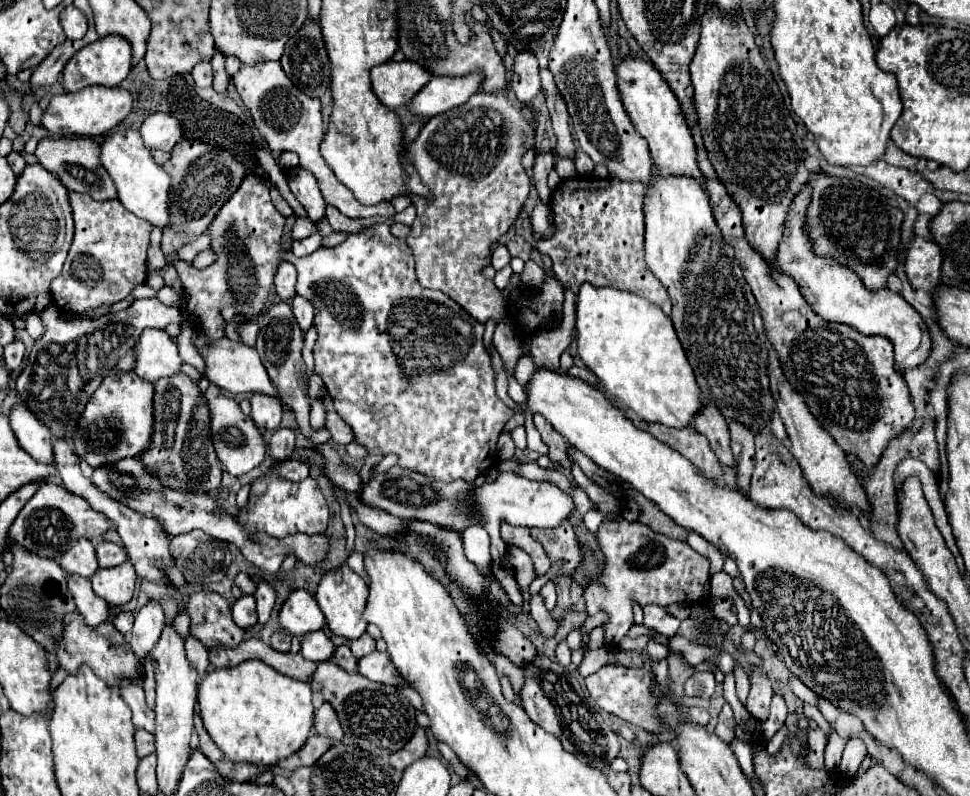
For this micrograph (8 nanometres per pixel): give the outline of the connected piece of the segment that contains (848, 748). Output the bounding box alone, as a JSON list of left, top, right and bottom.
[842,737,867,779]

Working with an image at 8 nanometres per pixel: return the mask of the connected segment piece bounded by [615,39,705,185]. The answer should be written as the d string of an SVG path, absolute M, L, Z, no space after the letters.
M619 39L619 55L621 55L621 63L619 63L619 67L615 67L617 89L619 89L621 101L625 105L625 111L631 117L633 127L649 143L653 163L659 167L661 173L691 175L703 185L705 179L703 179L703 175L701 175L701 171L697 167L695 143L691 139L691 131L689 131L689 127L685 123L683 111L679 107L677 97L673 95L669 83L655 69L653 63L649 63L649 61L641 59L639 55L635 55L629 49L625 39Z

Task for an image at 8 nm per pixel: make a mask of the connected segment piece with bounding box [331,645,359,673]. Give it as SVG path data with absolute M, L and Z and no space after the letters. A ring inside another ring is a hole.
M341 645L341 647L335 649L335 655L333 655L331 661L337 663L339 667L343 667L343 669L349 671L349 673L355 673L355 671L357 671L357 661L359 661L359 659L353 657L353 653L349 651L347 645Z

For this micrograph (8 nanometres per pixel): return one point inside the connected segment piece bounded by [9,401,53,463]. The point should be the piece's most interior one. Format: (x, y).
(33, 436)

